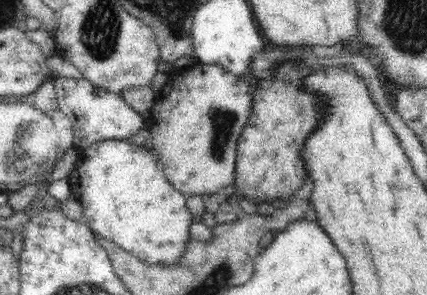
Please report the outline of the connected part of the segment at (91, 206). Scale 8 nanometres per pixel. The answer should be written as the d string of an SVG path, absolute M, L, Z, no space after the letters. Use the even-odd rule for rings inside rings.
M104 140L82 150L74 171L69 175L71 197L83 209L87 225L116 245L138 257L145 264L174 263L184 251L188 235L188 226L195 218L186 208L186 195L176 191L164 177L156 157L144 146L137 146L128 140Z

